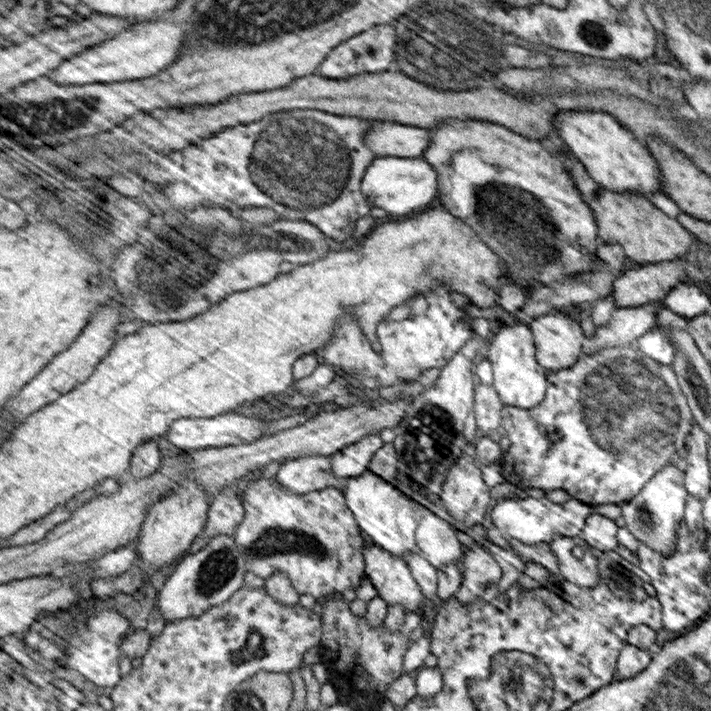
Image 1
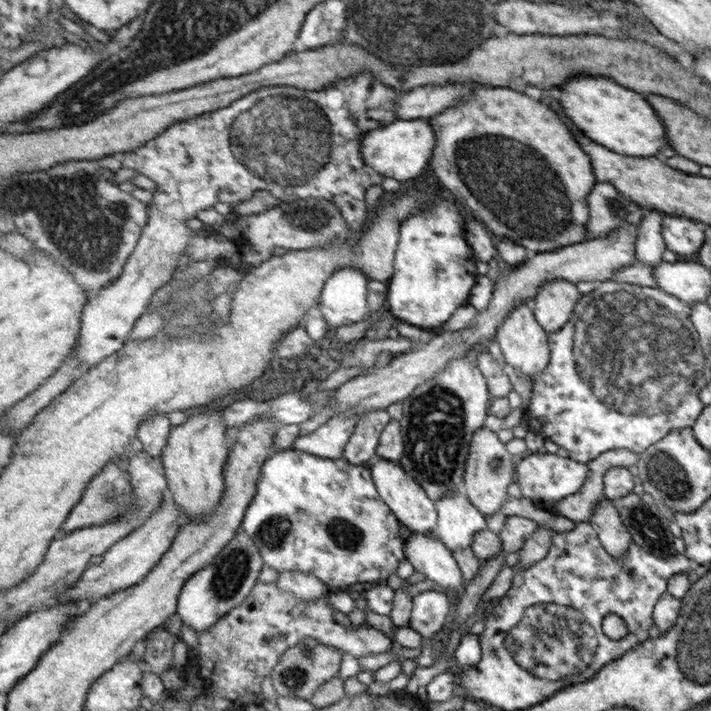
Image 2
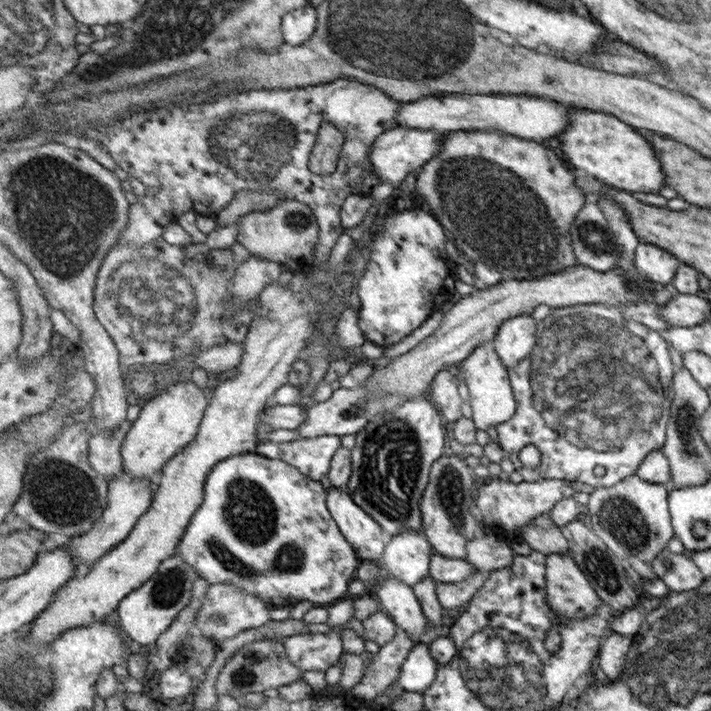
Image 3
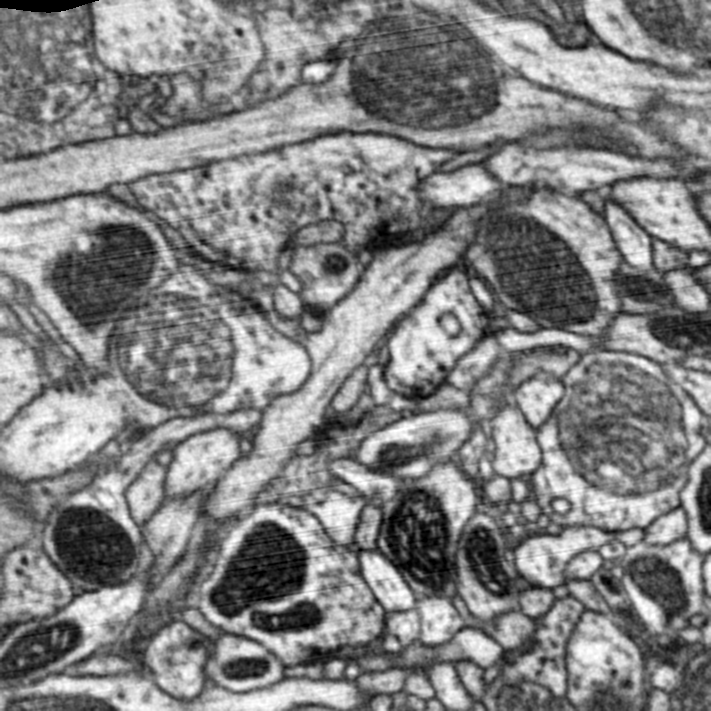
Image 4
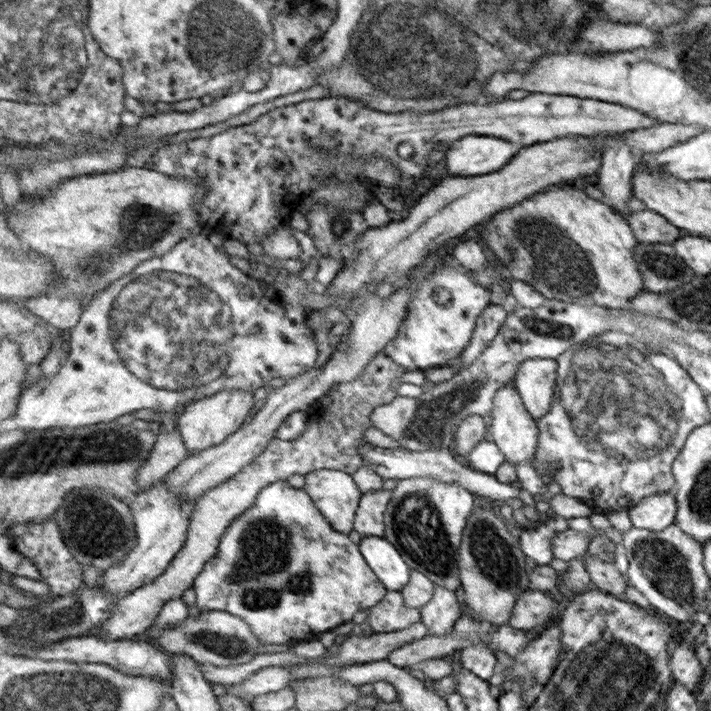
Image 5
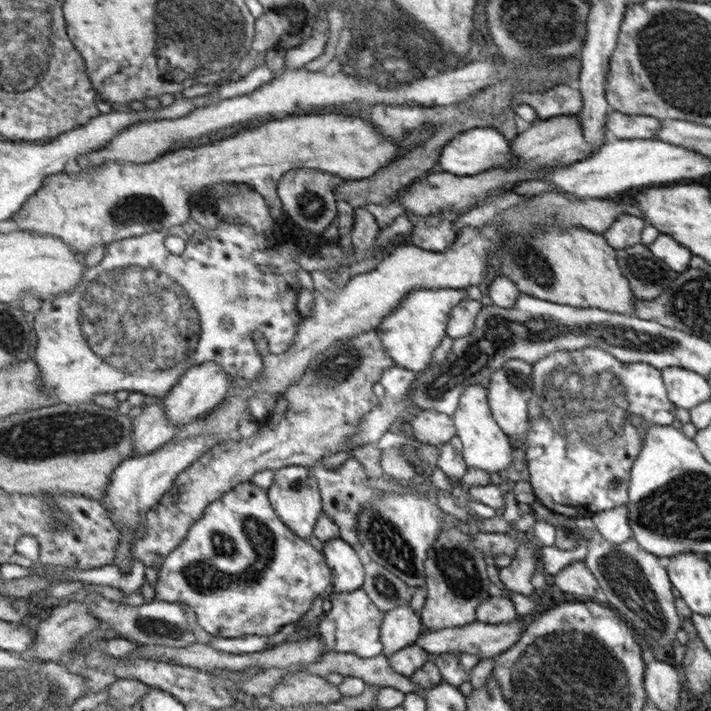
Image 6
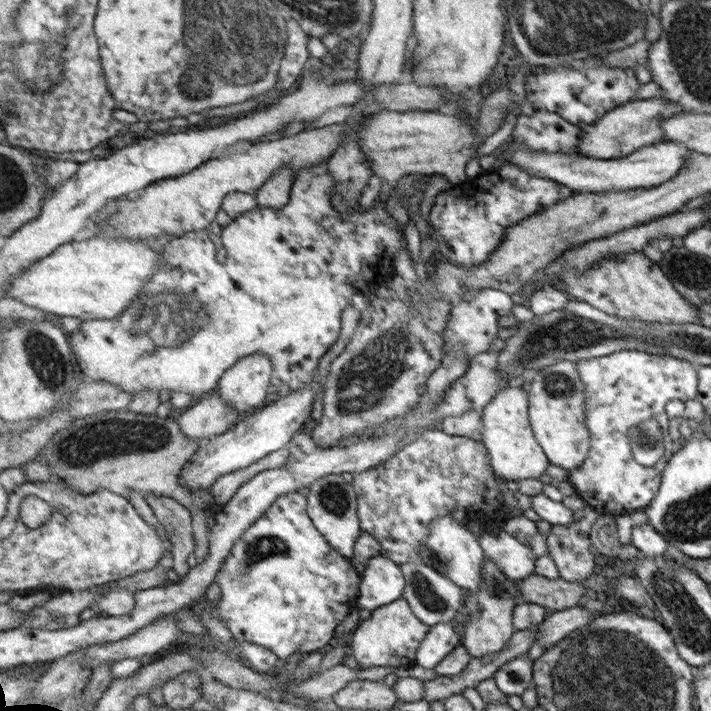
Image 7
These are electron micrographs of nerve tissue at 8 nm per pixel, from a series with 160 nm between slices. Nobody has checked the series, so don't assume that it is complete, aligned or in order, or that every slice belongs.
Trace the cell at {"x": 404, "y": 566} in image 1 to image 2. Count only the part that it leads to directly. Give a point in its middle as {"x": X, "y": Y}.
{"x": 428, "y": 553}

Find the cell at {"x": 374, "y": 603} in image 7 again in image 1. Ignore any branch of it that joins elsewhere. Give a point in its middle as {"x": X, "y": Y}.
{"x": 390, "y": 518}

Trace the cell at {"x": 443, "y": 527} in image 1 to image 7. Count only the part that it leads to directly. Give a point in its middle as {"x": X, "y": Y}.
{"x": 441, "y": 640}

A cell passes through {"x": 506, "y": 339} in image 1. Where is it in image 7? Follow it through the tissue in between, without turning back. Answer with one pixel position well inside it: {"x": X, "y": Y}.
{"x": 515, "y": 455}

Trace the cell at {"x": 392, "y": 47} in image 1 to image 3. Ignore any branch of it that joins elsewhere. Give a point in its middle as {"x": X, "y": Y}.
{"x": 299, "y": 27}

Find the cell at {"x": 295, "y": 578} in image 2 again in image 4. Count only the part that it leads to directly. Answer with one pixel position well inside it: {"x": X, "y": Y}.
{"x": 242, "y": 665}

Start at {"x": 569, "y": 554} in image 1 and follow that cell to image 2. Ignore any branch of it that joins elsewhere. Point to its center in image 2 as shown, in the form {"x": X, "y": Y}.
{"x": 605, "y": 520}

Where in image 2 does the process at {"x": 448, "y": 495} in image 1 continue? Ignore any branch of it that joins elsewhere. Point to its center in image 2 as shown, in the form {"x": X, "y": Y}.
{"x": 488, "y": 465}

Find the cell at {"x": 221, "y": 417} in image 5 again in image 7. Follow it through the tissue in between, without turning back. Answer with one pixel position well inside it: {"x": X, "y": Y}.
{"x": 245, "y": 386}

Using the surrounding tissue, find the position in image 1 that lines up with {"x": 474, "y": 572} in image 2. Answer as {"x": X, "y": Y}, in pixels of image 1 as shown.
{"x": 446, "y": 611}

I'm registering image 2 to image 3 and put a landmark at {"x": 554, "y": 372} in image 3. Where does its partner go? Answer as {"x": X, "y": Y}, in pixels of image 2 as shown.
{"x": 593, "y": 346}

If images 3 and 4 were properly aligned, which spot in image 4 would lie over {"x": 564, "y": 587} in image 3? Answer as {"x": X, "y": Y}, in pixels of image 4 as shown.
{"x": 594, "y": 634}

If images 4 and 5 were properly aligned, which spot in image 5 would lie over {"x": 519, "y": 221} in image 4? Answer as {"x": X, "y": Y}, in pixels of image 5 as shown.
{"x": 513, "y": 196}

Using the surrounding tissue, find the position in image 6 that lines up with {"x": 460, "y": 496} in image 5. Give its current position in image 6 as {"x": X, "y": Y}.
{"x": 423, "y": 493}

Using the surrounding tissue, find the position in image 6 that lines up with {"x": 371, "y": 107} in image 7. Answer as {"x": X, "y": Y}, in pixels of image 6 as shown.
{"x": 342, "y": 102}

